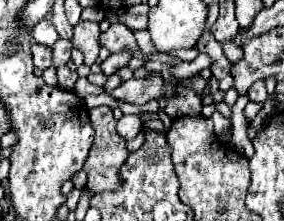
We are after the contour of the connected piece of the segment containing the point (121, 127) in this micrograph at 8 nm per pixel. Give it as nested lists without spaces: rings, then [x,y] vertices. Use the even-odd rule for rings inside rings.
[[[123,116],[119,122],[117,122],[117,132],[121,138],[125,140],[131,140],[139,134],[139,130],[143,128],[143,122],[139,116]]]

